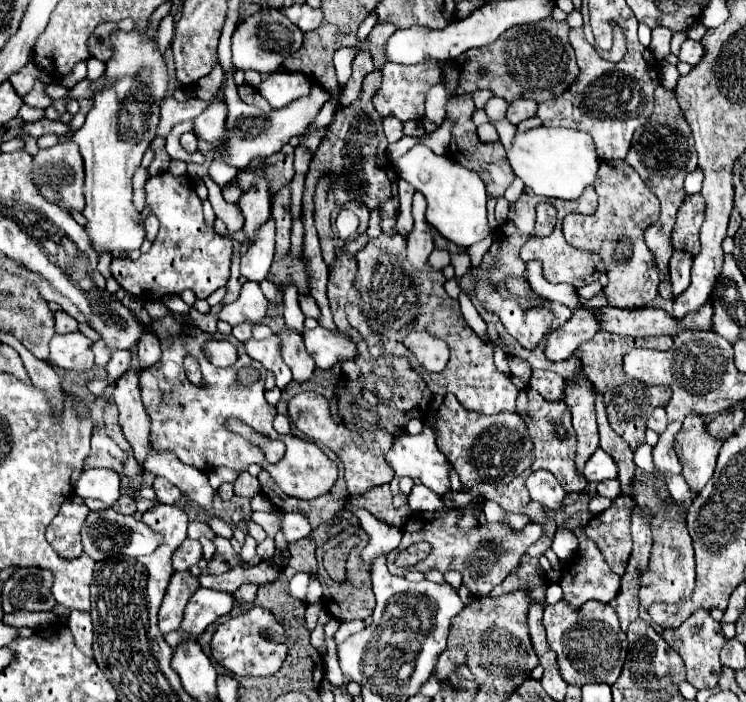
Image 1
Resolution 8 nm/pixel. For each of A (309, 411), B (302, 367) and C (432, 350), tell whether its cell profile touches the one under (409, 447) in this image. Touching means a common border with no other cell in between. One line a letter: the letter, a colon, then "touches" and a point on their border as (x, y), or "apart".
A: touches (385, 460)
B: apart
C: apart

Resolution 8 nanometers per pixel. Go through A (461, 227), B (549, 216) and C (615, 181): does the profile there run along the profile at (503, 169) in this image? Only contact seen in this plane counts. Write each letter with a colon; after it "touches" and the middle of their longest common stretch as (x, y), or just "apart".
A: touches (468, 169)
B: apart
C: apart

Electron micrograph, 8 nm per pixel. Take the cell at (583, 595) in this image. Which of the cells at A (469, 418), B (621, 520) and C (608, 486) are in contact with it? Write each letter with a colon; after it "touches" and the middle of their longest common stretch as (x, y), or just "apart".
A: apart
B: touches (600, 552)
C: apart

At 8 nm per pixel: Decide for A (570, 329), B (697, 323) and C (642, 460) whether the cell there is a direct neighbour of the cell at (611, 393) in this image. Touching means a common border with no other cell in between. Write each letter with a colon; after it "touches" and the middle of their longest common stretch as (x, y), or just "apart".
A: touches (585, 341)
B: touches (608, 332)
C: touches (638, 445)

